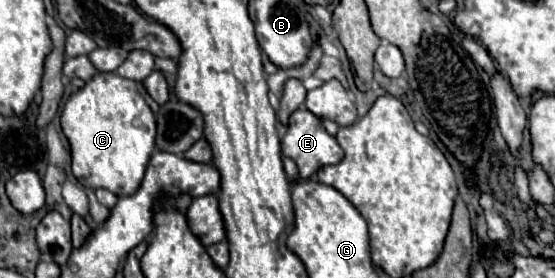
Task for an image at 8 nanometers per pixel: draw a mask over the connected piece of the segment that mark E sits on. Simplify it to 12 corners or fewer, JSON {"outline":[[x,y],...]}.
{"outline":[[308,109],[292,113],[282,153],[302,179],[344,157]]}

